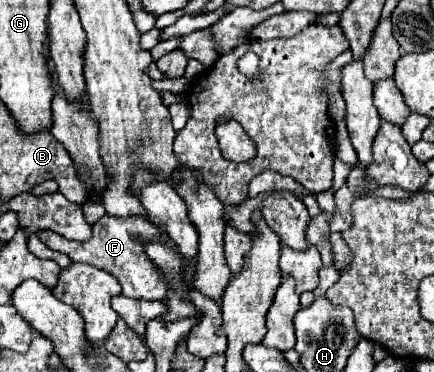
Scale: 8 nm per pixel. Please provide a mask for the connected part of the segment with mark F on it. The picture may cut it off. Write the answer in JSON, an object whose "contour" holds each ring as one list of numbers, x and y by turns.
{"contour":[[103,215,99,219,99,223,93,227,93,237,83,243,67,241,59,233,39,231,39,239,43,239,43,243,47,243,49,249,69,255,69,259,75,263,87,263,87,265,93,265,97,269,111,273,121,283,123,295,127,295,131,299,145,299,145,301,163,299,163,295,167,293,167,283,165,283,163,275,159,275,159,271,155,269,155,265,151,263,147,253,143,251,143,243,135,241,135,235,139,235,143,239,155,239,155,237,159,237,159,229,141,217,115,219,111,215]]}

